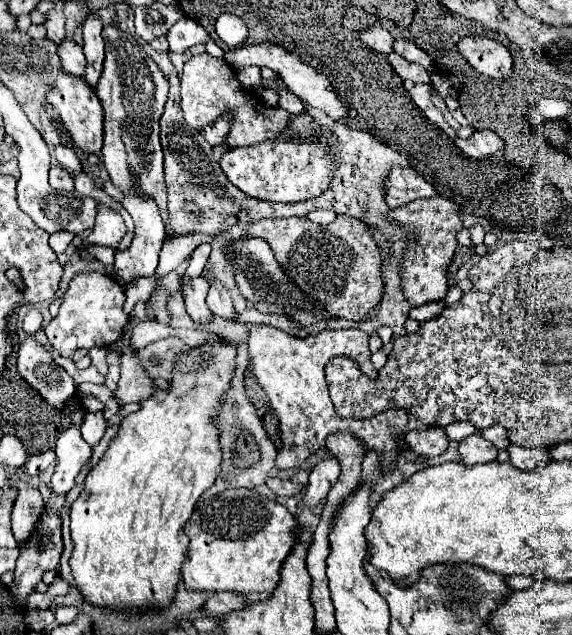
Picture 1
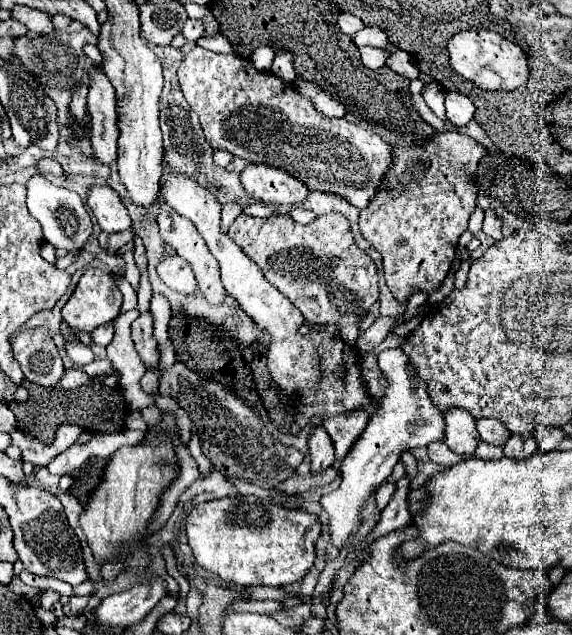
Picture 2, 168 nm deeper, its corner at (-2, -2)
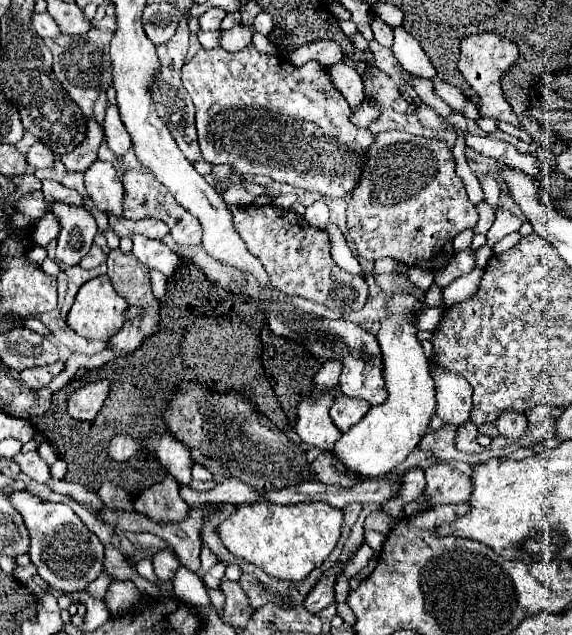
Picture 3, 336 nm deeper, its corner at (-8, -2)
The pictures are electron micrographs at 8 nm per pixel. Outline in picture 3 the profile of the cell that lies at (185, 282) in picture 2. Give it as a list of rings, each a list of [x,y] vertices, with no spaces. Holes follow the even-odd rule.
[[[141,235],[133,237],[133,255],[149,269],[161,271],[165,277],[173,277],[181,269],[181,259],[161,241]]]

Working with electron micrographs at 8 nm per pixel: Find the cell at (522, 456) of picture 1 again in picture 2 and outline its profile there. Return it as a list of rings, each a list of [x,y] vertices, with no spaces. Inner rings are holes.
[[[511,435],[509,441],[503,445],[505,457],[513,459],[527,459],[537,453],[537,441],[535,437],[521,437],[521,435]]]

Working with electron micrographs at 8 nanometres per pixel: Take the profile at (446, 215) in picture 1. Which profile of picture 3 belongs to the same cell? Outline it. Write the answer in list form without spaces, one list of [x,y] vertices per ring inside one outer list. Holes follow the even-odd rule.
[[[403,131],[379,133],[367,159],[367,171],[363,171],[363,179],[353,191],[351,203],[347,207],[349,235],[353,237],[359,255],[367,261],[393,257],[409,267],[421,267],[431,273],[447,267],[455,255],[455,235],[465,229],[473,229],[479,219],[477,209],[467,199],[463,179],[453,177],[453,171],[453,149],[443,139],[425,139]]]

